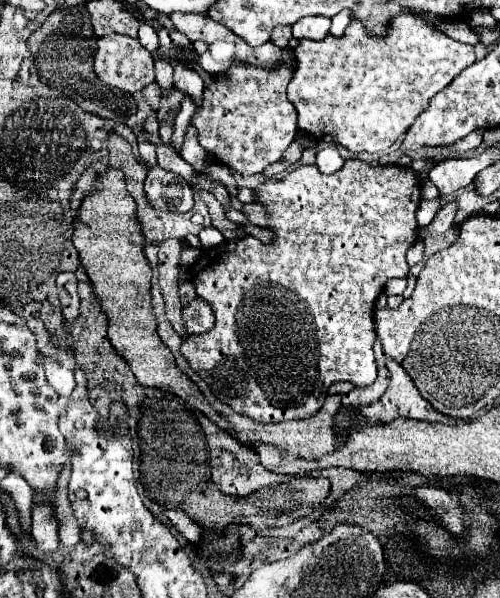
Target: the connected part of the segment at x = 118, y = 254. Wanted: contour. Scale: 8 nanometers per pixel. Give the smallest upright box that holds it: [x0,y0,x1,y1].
[72,169,226,427]

